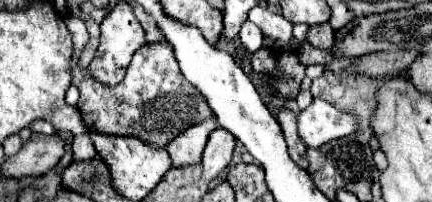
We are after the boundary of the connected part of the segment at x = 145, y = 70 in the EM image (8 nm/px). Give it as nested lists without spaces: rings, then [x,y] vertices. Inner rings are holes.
[[[67,18],[67,30],[73,36],[73,84],[79,88],[77,110],[83,116],[87,130],[111,136],[137,136],[153,146],[169,144],[181,130],[209,118],[211,110],[205,98],[181,74],[169,42],[145,44],[127,68],[127,76],[117,86],[107,86],[89,74],[89,68],[79,66],[79,56],[89,42],[89,32],[83,20]]]

